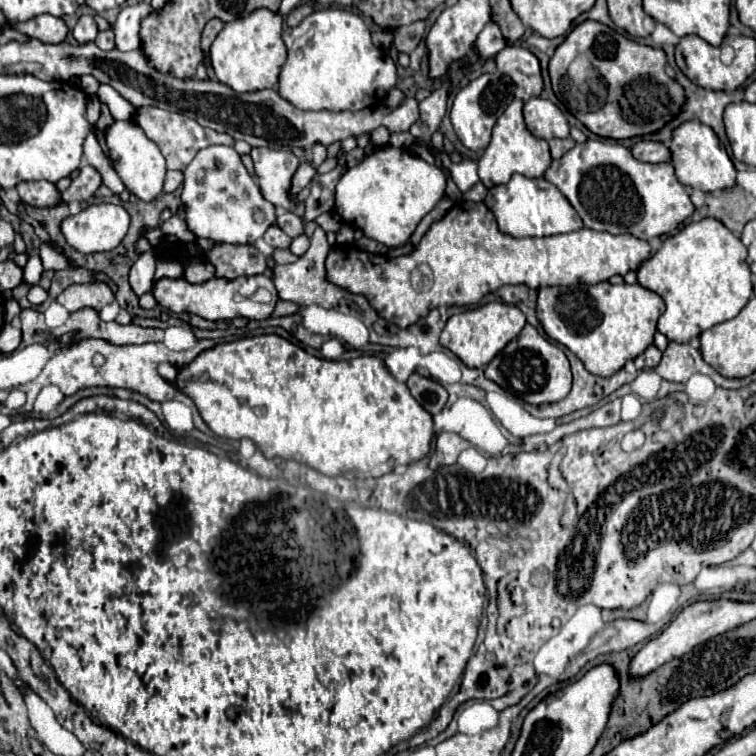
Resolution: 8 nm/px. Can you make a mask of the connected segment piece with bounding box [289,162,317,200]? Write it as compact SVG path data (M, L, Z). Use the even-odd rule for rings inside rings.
M301 162L301 164L299 164L299 168L297 168L297 172L295 172L295 176L293 176L293 180L291 180L289 198L291 198L291 200L295 200L295 198L297 198L297 194L301 192L301 188L305 188L305 186L311 182L311 178L313 178L315 174L317 174L317 172L315 172L315 168L313 168L311 164Z

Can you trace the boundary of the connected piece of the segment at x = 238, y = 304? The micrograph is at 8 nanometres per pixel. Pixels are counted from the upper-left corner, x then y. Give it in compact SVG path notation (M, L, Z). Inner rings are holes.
M259 274L259 276L241 276L235 280L223 280L223 278L211 278L203 284L189 284L187 280L169 280L163 278L153 286L153 296L155 300L175 312L187 312L187 314L197 314L205 320L233 320L237 316L249 318L249 320L265 320L273 314L273 308L277 304L277 290L273 286L273 280L267 274ZM269 292L271 300L269 302L261 302L261 294Z

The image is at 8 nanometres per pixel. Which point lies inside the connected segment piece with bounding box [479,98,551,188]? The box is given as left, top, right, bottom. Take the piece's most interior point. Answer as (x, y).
(514, 150)

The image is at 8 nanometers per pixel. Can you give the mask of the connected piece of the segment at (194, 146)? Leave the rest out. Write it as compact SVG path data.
M141 106L141 108L137 108L135 114L133 114L133 122L137 126L141 126L145 136L159 146L161 154L167 160L169 170L185 170L201 148L207 148L207 146L213 146L213 144L227 144L227 146L235 144L235 140L231 136L213 132L211 128L203 128L195 120L191 120L191 118L179 114L179 112L161 110L157 106Z

